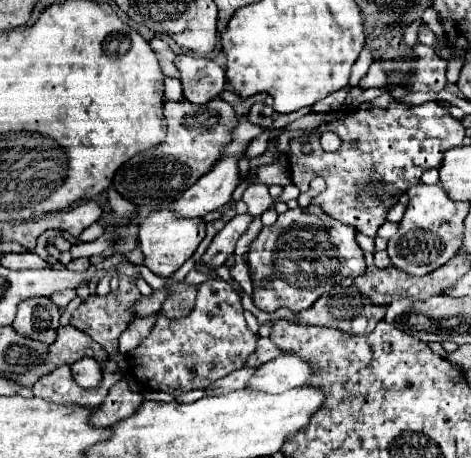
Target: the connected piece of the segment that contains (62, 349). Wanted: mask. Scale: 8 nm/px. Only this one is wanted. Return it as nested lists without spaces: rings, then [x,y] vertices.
[[[71,325],[59,327],[57,341],[49,347],[47,363],[39,365],[37,369],[31,369],[23,377],[31,377],[33,383],[35,383],[43,375],[55,371],[57,367],[61,367],[61,365],[73,365],[75,361],[79,361],[83,357],[93,357],[97,361],[107,361],[109,359],[107,351],[103,351],[103,347],[99,347],[99,343],[97,343],[97,349],[95,349],[95,341],[89,335],[83,335],[79,329],[75,329]]]

